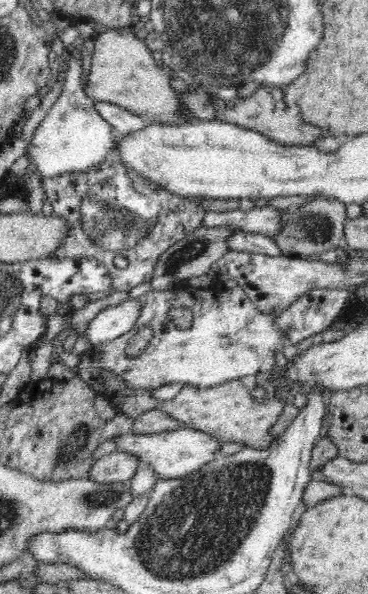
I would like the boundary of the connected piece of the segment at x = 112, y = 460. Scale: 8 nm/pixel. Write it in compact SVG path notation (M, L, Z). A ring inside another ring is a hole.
M117 449L92 463L88 477L105 484L125 482L134 477L139 464L136 456Z

